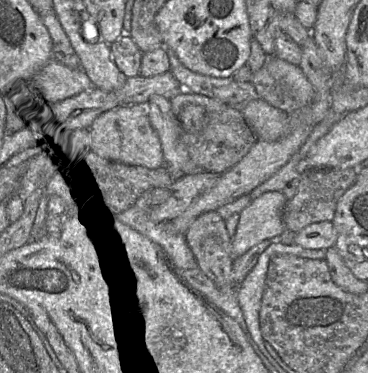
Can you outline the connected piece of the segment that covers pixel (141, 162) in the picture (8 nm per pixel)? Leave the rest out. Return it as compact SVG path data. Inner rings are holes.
M125 105L108 110L95 119L89 132L91 152L104 160L152 169L164 165L160 139L149 122L144 105Z

